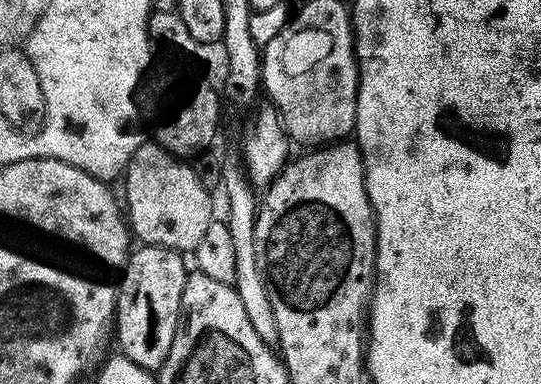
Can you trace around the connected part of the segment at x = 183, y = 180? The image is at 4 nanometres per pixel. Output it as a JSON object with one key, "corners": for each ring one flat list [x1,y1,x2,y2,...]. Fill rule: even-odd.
{"corners":[[147,141,140,145,140,149,136,149,136,153,132,153,130,158,130,164,127,165,124,172,124,179,126,178,126,203,124,199,124,211,128,216,128,226,132,232,133,238,137,240,139,244,149,245,152,247,167,247,173,251,179,253,197,252,200,241,204,241,204,233,208,233,208,225,215,218,214,207,210,204,211,192,200,181,200,177,196,177,193,166,189,162,183,161,179,156,170,154,161,143,157,141]]}

